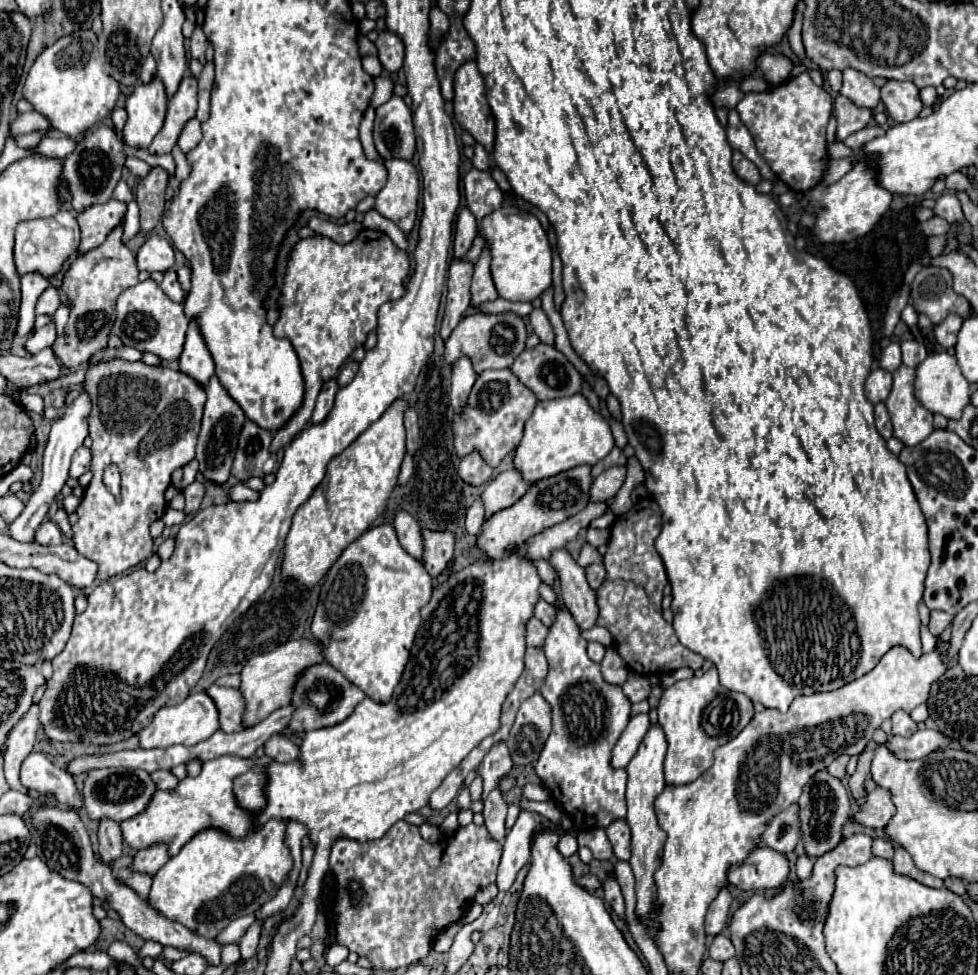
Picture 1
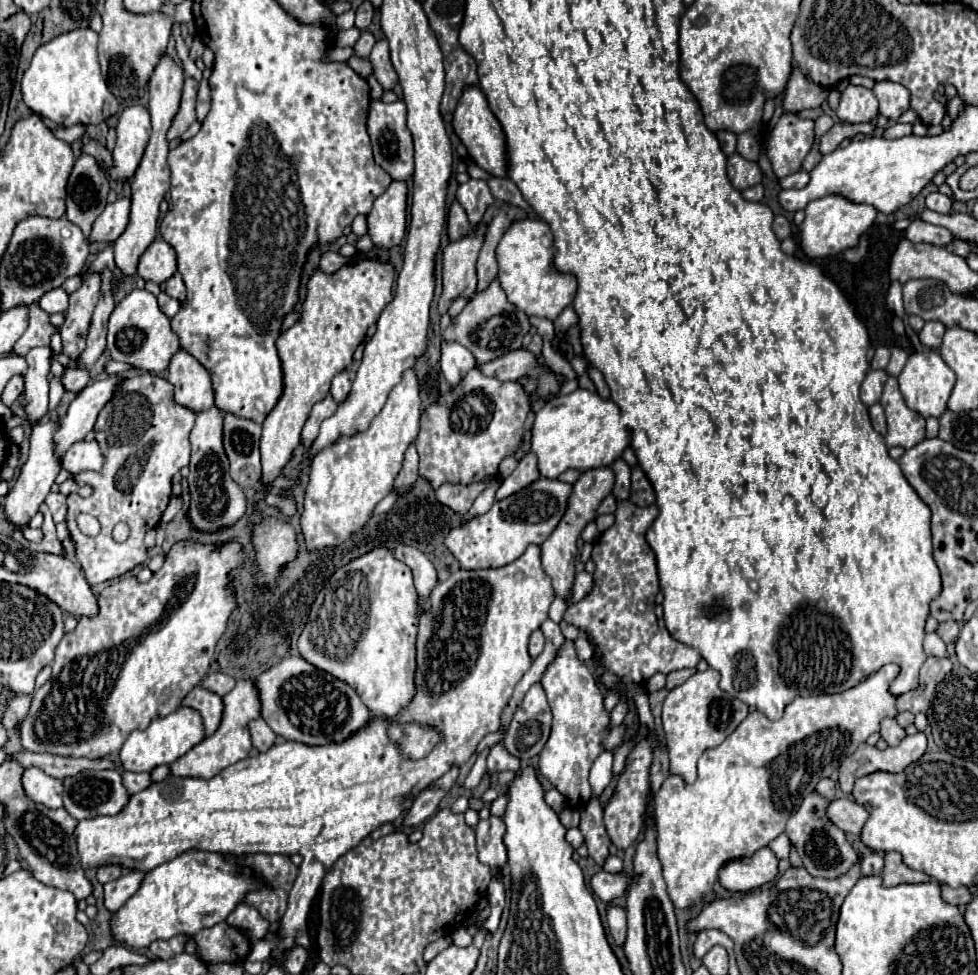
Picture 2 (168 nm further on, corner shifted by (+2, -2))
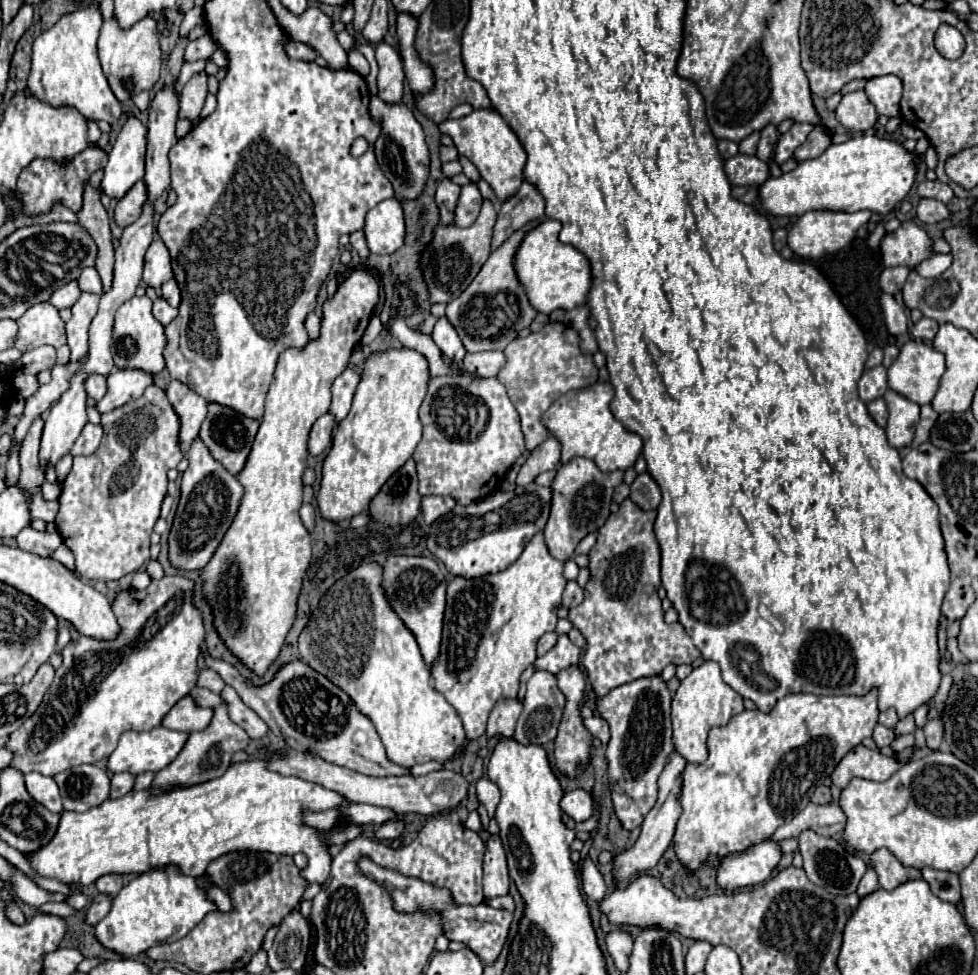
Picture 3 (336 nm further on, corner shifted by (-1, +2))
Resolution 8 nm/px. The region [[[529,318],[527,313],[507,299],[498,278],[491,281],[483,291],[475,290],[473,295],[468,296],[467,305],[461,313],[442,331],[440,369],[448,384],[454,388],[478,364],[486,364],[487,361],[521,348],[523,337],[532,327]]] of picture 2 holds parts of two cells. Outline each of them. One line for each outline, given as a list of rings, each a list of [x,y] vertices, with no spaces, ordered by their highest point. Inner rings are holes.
[[[496,278],[483,291],[475,290],[473,295],[468,296],[467,305],[453,318],[451,325],[442,331],[442,340],[460,343],[471,351],[478,364],[486,364],[521,348],[523,337],[532,327],[529,318],[522,309],[511,304]]]
[[[441,340],[440,369],[448,384],[456,387],[466,373],[478,365],[471,351],[460,343]]]

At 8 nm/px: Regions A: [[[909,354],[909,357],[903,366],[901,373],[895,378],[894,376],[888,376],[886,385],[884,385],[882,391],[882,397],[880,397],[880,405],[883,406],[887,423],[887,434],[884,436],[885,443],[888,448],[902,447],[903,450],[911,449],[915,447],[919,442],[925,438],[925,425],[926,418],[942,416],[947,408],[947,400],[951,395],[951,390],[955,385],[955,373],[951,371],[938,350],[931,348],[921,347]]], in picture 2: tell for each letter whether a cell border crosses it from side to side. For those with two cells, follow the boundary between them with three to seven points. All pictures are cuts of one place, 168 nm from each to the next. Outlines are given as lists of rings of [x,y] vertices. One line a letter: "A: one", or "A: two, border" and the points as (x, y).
A: two, border (896, 377), (898, 390), (905, 403), (925, 418)

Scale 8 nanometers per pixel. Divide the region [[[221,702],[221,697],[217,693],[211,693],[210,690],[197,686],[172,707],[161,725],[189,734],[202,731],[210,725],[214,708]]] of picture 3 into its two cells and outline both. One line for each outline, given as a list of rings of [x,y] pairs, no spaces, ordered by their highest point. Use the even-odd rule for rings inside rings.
[[[198,686],[195,689],[192,689],[189,694],[196,699],[198,705],[203,707],[216,708],[222,702],[220,695],[217,695],[217,693],[211,693],[210,690]]]
[[[189,694],[182,697],[172,707],[170,713],[162,720],[161,725],[168,729],[190,734],[206,729],[212,721],[213,715],[214,708],[198,705],[196,699]]]

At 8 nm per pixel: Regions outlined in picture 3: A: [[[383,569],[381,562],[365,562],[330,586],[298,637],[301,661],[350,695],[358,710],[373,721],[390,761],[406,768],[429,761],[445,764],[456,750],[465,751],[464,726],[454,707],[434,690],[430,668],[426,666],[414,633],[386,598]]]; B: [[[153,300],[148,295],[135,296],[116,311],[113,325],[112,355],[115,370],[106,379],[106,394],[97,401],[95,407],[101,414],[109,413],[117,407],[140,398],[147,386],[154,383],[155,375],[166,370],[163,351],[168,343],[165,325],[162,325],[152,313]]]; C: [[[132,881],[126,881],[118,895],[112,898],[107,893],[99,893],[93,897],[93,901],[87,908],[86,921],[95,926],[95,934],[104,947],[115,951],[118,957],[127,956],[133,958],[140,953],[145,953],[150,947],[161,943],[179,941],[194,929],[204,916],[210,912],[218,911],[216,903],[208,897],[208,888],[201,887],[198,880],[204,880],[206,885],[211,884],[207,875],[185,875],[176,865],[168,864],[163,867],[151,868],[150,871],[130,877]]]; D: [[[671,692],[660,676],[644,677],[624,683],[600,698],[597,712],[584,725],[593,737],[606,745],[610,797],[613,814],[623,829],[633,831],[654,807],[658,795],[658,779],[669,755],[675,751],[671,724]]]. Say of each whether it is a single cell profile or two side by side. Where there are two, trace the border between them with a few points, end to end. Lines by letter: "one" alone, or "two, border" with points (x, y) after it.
A: one
B: two, border (115, 368), (140, 368), (154, 375)
C: two, border (112, 898), (111, 907), (95, 926)
D: two, border (596, 713), (609, 727), (607, 743)

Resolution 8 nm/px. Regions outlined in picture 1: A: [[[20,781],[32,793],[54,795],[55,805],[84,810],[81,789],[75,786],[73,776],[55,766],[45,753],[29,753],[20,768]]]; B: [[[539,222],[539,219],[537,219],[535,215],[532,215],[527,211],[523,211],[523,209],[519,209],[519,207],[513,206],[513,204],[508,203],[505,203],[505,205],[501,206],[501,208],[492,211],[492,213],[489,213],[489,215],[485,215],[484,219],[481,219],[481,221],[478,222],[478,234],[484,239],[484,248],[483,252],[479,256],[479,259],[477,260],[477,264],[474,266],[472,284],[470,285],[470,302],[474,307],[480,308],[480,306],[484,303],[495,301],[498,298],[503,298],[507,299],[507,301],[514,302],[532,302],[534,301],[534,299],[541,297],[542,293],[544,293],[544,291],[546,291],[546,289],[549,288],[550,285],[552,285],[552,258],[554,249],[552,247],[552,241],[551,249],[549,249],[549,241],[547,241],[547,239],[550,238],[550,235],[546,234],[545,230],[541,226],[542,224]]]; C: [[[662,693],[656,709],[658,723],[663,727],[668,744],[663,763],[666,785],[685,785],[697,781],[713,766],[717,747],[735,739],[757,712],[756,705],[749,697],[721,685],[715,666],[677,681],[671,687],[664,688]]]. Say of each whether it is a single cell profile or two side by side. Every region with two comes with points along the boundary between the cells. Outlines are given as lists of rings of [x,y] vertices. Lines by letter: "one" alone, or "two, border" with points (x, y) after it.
A: one
B: two, border (484, 246), (489, 253), (489, 272), (499, 297)
C: one

